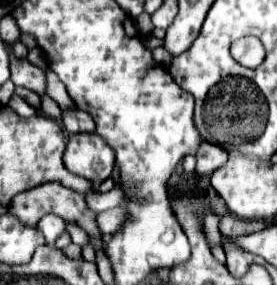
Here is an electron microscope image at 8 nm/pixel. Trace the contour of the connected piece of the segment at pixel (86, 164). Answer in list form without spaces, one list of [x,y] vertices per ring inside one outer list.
[[[76,133],[66,141],[64,165],[68,171],[100,185],[112,175],[114,151],[98,133]]]

